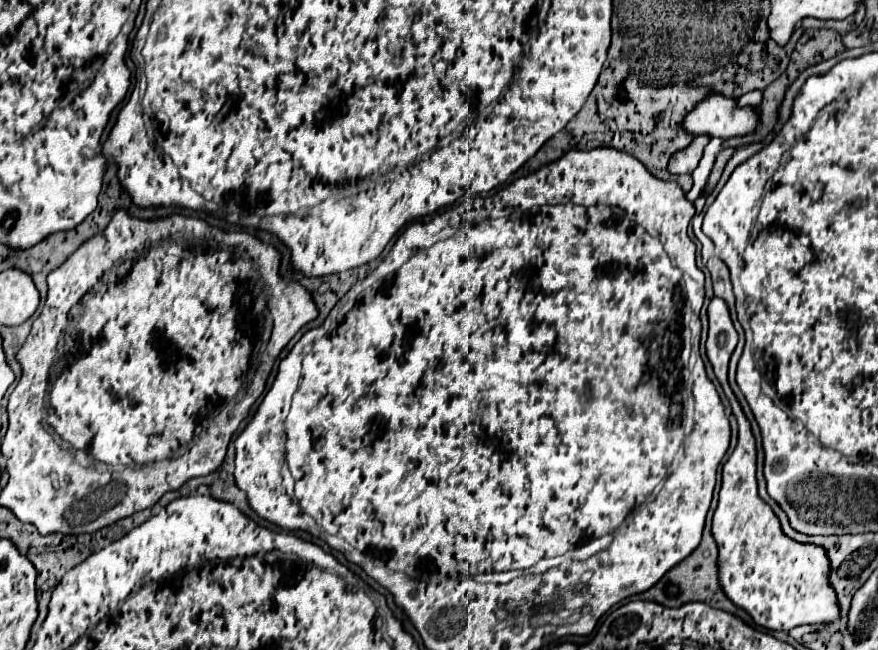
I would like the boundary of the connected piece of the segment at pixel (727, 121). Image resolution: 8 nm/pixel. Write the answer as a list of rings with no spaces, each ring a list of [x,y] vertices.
[[[710,94],[686,118],[684,130],[692,136],[708,134],[710,138],[728,140],[732,136],[752,134],[758,126],[758,112],[754,108],[736,108],[734,98]]]

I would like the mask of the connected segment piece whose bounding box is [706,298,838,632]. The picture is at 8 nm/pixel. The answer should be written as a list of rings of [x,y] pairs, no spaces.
[[[712,298],[708,306],[708,340],[706,356],[714,368],[718,382],[730,400],[738,422],[738,444],[722,466],[722,488],[718,508],[712,518],[712,534],[718,542],[718,582],[738,608],[746,610],[756,626],[768,630],[792,630],[802,624],[818,624],[838,620],[836,594],[828,584],[830,564],[824,548],[814,544],[798,544],[786,538],[772,508],[758,496],[756,488],[756,442],[736,396],[728,386],[728,360],[736,348],[738,334],[732,326],[728,306],[722,298]]]

